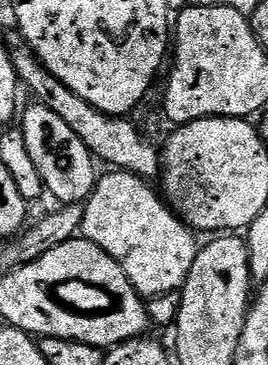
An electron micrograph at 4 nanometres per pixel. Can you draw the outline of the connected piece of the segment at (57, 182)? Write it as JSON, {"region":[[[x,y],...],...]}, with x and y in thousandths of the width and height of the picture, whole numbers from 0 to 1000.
{"region":[[[119,285],[93,312],[86,304],[82,334],[86,323],[82,353],[97,373],[97,405],[112,416],[112,438],[127,438],[157,482],[168,523],[183,534],[194,529],[224,559],[321,556],[354,521],[366,490],[366,468],[343,458],[347,427],[321,395],[306,395],[306,384],[291,384],[269,353],[224,321],[201,318],[187,296]]]}

